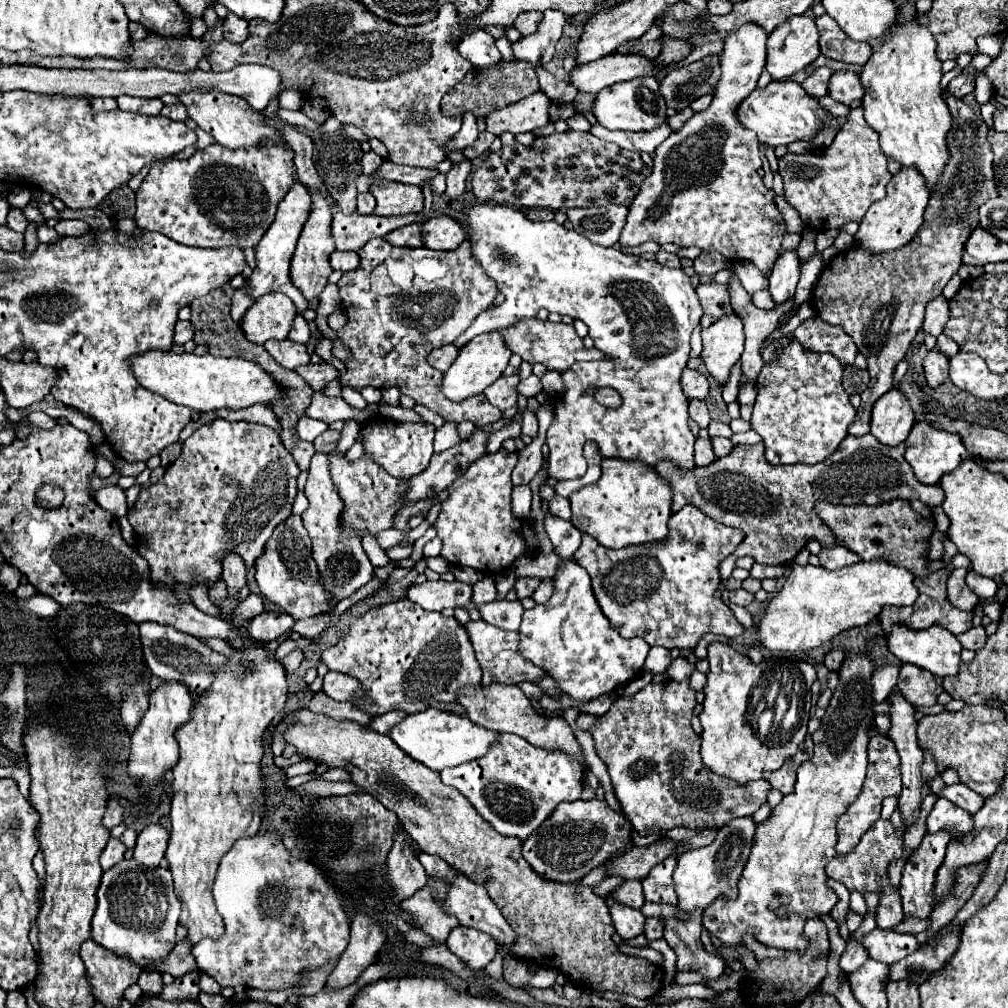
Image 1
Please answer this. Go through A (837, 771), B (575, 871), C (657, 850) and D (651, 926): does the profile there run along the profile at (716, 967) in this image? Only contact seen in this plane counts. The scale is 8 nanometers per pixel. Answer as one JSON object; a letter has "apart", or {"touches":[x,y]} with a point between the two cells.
{"A":{"touches":[701,918]},"B":"apart","C":"apart","D":{"touches":[663,928]}}

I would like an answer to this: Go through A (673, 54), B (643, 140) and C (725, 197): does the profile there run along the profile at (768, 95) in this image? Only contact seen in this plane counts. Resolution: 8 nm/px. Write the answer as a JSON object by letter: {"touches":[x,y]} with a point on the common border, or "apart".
{"A":"apart","B":"apart","C":{"touches":[740,122]}}

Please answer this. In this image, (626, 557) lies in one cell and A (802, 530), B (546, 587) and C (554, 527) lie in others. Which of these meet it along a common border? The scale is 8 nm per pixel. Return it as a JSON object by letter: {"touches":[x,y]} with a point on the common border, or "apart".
{"A":{"touches":[719,522]},"B":"apart","C":{"touches":[578,546]}}

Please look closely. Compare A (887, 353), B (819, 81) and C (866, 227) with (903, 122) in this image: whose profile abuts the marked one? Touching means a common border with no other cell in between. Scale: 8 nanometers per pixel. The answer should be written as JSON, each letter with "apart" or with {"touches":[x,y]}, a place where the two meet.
{"A":{"touches":[946,141]},"B":"apart","C":{"touches":[918,173]}}

